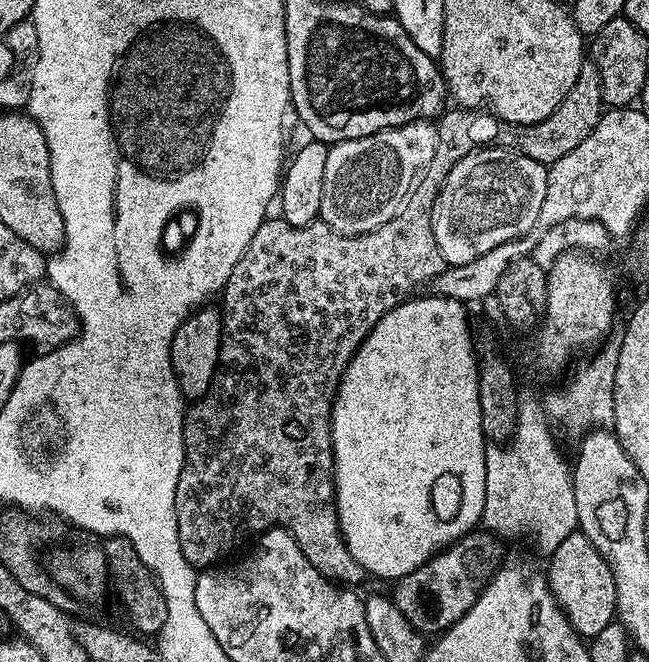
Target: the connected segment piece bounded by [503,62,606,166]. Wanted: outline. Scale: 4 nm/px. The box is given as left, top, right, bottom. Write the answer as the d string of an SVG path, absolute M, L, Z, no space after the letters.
M586 62L582 66L578 82L574 82L570 94L566 94L564 101L558 106L558 110L554 110L554 114L550 114L550 118L537 124L505 127L504 136L509 140L505 141L524 156L529 156L540 164L550 166L554 162L558 162L558 158L566 158L566 154L570 154L570 150L574 150L574 146L578 146L578 142L582 142L588 137L594 130L594 126L598 126L605 108L602 78L598 74L598 66Z

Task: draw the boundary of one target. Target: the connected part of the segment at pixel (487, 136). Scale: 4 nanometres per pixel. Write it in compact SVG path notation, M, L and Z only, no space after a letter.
M452 106L439 117L438 120L438 146L434 150L434 158L424 168L419 180L412 186L412 192L400 213L390 222L386 222L378 230L367 232L361 236L344 236L341 232L335 232L329 224L317 222L307 224L299 228L290 226L282 218L265 218L262 226L254 238L250 238L250 246L246 246L246 254L238 258L234 270L230 270L230 278L224 283L222 299L222 323L220 325L220 363L212 379L214 390L207 396L201 396L199 400L189 403L184 414L184 465L178 478L178 490L176 491L176 521L178 522L178 538L182 542L182 554L186 554L186 562L190 562L197 569L204 570L215 560L223 558L227 552L232 552L247 536L255 537L266 528L277 526L287 528L288 533L300 544L302 554L333 584L341 586L357 586L366 579L364 568L354 562L354 554L346 546L342 538L342 530L338 522L338 510L336 509L336 480L332 472L336 469L332 457L332 403L336 401L336 388L340 385L340 379L344 376L344 369L352 360L356 349L374 330L379 322L391 308L398 307L417 291L416 287L423 282L431 282L438 274L445 270L445 262L442 258L442 250L438 250L438 242L434 242L434 230L432 229L431 210L436 201L436 195L440 192L442 182L446 174L466 154L475 152L477 148L486 148L497 143L500 136L501 121L489 112L477 112L475 108L461 108Z

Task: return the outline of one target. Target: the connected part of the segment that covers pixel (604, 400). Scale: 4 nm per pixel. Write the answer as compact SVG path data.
M609 338L587 357L588 361L568 380L561 392L552 392L543 397L544 410L549 421L557 429L569 428L572 432L587 434L612 424L614 418L614 374L618 374L620 341Z

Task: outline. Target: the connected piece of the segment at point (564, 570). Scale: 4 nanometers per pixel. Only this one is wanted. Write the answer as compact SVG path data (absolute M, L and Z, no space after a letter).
M574 531L554 550L547 562L546 575L550 590L576 633L582 638L591 638L606 630L616 616L614 574L610 574L610 566L606 558L598 554L594 542L590 542L583 532Z

